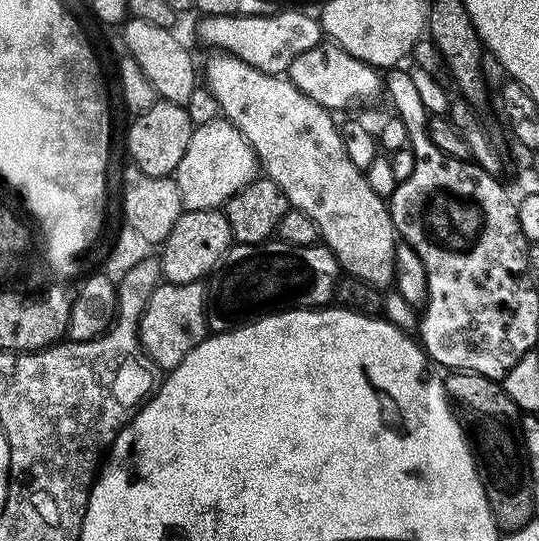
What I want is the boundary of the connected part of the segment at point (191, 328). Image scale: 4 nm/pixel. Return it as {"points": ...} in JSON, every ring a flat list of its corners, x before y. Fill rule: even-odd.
{"points":[[160,282,158,289,149,297,145,313,139,322,139,340,145,353,154,361,156,368,172,371,201,340,207,338,207,314,205,313,204,284]]}

